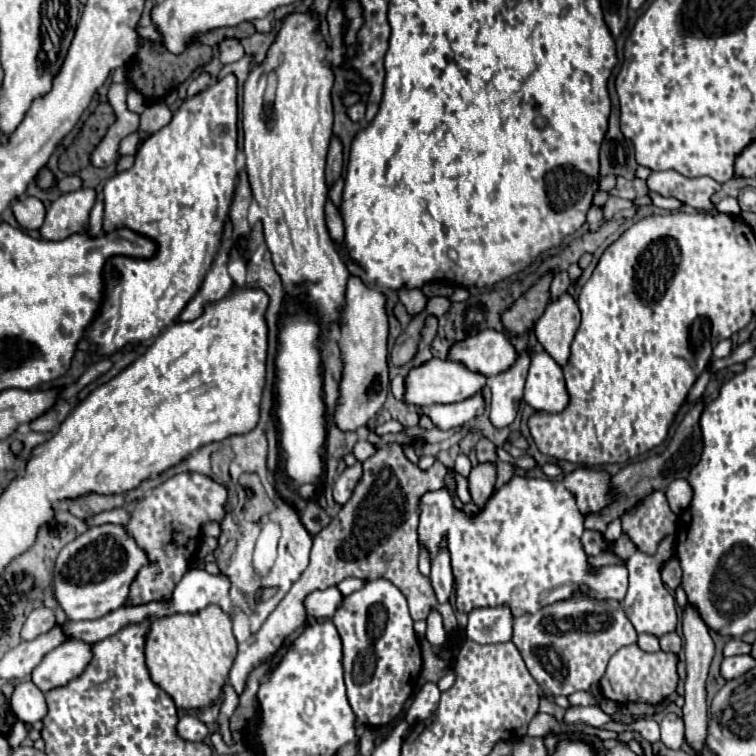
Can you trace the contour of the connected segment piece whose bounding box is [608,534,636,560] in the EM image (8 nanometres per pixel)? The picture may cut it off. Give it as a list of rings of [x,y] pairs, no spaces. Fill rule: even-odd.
[[[622,534],[620,536],[620,540],[614,544],[614,548],[610,548],[610,552],[608,554],[614,554],[614,556],[618,556],[620,560],[628,560],[632,554],[636,552],[636,548],[634,548],[634,544]]]

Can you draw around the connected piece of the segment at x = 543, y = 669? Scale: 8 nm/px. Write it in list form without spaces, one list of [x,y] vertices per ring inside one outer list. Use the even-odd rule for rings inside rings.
[[[584,590],[574,592],[570,600],[560,600],[550,606],[540,608],[536,614],[524,614],[514,620],[514,638],[512,642],[518,646],[530,674],[540,684],[542,696],[568,696],[578,690],[588,690],[592,684],[598,684],[606,672],[610,656],[638,640],[634,626],[626,620],[622,612],[622,604],[618,600],[590,600]]]

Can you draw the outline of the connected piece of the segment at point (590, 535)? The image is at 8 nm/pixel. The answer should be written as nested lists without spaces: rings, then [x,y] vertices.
[[[584,530],[582,534],[582,548],[588,556],[596,556],[600,552],[606,552],[610,548],[610,542],[604,540],[602,534],[592,532],[592,530]]]

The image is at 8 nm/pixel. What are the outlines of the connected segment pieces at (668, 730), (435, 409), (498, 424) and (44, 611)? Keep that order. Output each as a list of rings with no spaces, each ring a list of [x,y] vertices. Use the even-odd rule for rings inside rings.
[[[666,714],[664,720],[660,722],[660,732],[662,732],[662,742],[672,748],[678,750],[684,744],[684,720],[676,714]]]
[[[480,394],[472,396],[470,400],[462,400],[458,404],[432,404],[430,408],[426,408],[428,418],[440,430],[460,428],[466,422],[478,418],[482,412],[484,412],[484,398]]]
[[[522,352],[512,368],[488,380],[488,386],[492,390],[490,422],[498,430],[512,424],[518,414],[522,394],[524,394],[524,380],[528,374],[528,364],[530,364],[530,356]]]
[[[36,608],[34,612],[30,612],[30,616],[22,626],[22,640],[34,640],[40,634],[50,632],[50,628],[54,626],[56,626],[54,612],[48,608]]]

